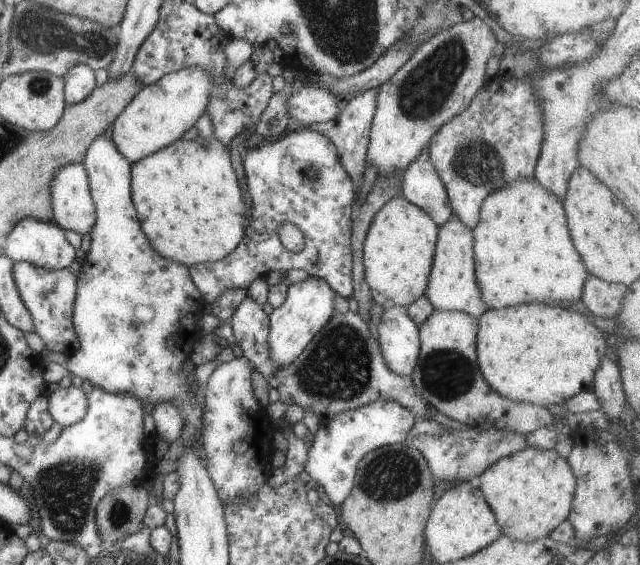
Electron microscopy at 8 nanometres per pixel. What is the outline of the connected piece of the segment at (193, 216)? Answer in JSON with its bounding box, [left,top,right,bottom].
[131,136,246,269]

